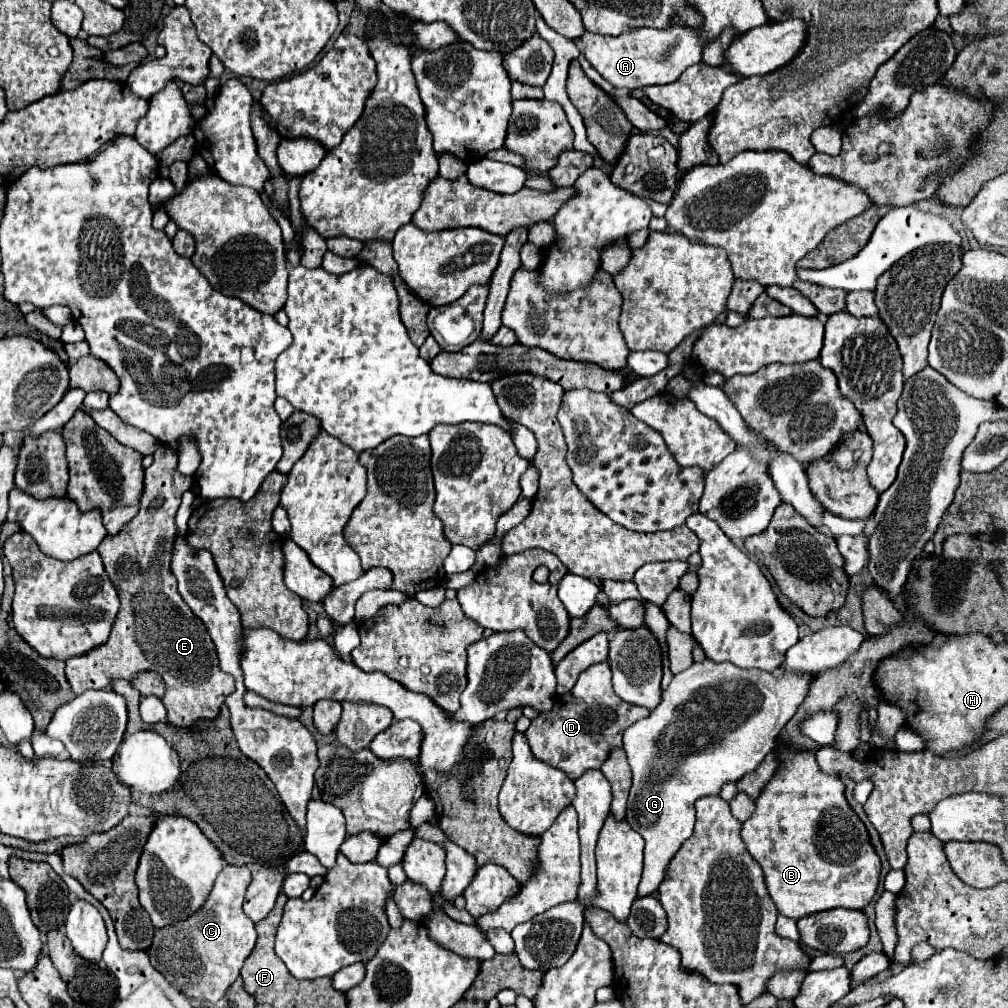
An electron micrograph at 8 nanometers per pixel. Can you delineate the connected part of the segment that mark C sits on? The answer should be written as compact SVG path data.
M228 865L220 871L206 903L194 915L176 925L156 929L148 949L150 961L186 997L216 1003L240 975L240 967L256 943L254 923L242 909L248 885L250 869Z

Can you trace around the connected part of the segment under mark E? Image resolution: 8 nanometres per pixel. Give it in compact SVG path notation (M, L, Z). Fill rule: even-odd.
M160 445L154 453L154 463L146 469L144 477L144 493L140 499L140 511L138 515L114 537L104 537L104 541L98 545L98 553L104 561L104 569L112 581L112 585L118 591L120 597L120 611L116 615L112 633L108 643L102 647L96 647L94 651L88 651L86 655L78 655L74 659L66 661L66 677L72 685L72 691L76 695L88 691L88 689L110 689L110 683L114 679L128 679L132 681L136 673L140 671L154 671L164 679L166 693L162 697L162 703L168 711L168 721L174 727L186 727L192 731L198 731L198 721L202 719L216 719L220 713L220 707L234 691L234 679L230 674L225 674L218 667L218 653L214 647L214 641L210 639L210 633L206 631L204 623L190 611L190 607L184 603L180 593L176 591L176 579L170 571L170 559L172 559L172 543L176 535L176 511L180 507L182 493L188 491L194 483L192 477L178 473L178 455L172 447Z

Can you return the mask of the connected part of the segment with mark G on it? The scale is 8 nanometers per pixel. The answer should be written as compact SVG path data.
M710 659L702 661L702 663L694 663L692 667L688 667L686 671L674 675L672 683L666 687L666 691L662 691L662 701L660 705L646 717L646 719L640 719L638 723L630 725L626 731L624 731L624 751L628 755L628 763L632 767L632 773L634 773L634 781L632 781L632 789L630 789L630 797L628 797L628 811L626 811L626 821L628 825L638 831L644 841L646 841L646 849L644 849L644 875L642 875L642 883L640 883L640 889L638 889L638 895L640 897L646 897L646 895L652 895L658 891L660 883L666 879L668 875L668 865L670 861L674 859L674 855L678 853L678 849L682 847L682 843L692 835L694 831L694 801L700 799L700 797L706 797L706 795L718 795L720 793L720 787L728 781L738 781L742 779L746 773L754 771L762 759L774 749L774 743L780 735L780 731L784 729L784 725L794 717L794 713L798 711L800 703L804 701L804 697L808 695L808 689L810 689L810 675L782 675L784 671L778 671L778 673L766 673L766 671L760 671L760 669L742 669L742 667L736 667L732 663L714 663Z

